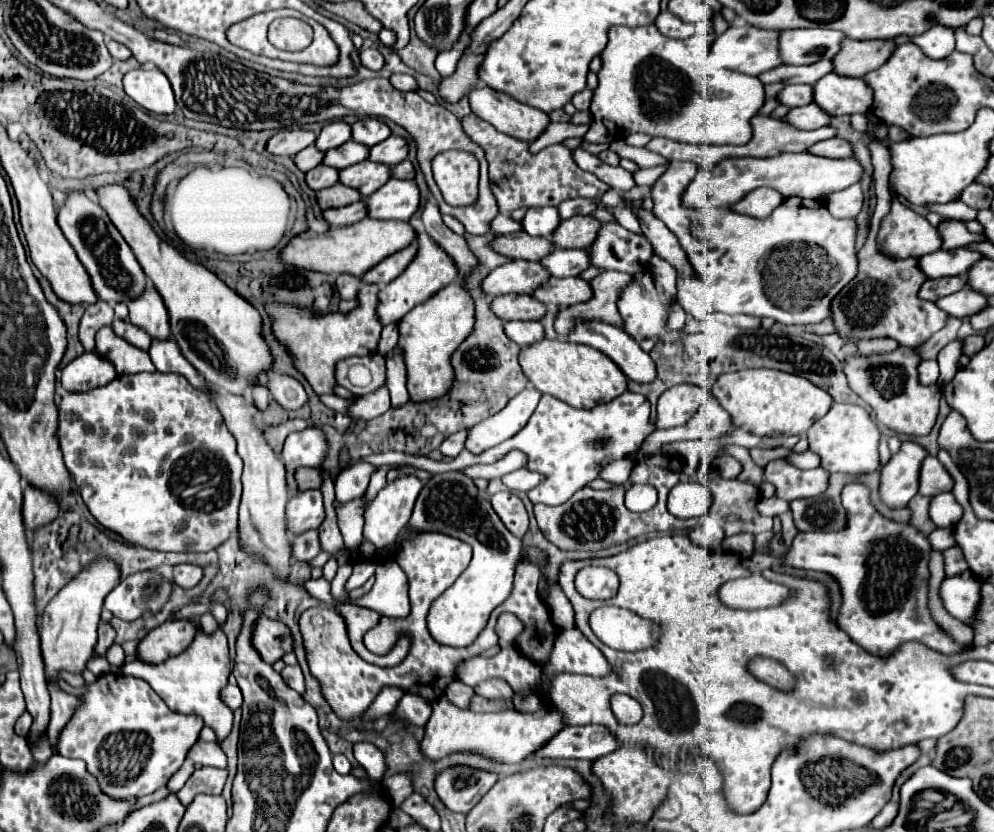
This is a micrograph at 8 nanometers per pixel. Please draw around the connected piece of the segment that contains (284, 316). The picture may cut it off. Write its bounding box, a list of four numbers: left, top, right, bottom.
[264,284,382,394]

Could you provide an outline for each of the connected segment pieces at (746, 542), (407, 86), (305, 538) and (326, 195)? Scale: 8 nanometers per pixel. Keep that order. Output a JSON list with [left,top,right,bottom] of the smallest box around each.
[[724,534,754,558],[390,74,418,92],[292,530,322,560],[318,184,362,210]]

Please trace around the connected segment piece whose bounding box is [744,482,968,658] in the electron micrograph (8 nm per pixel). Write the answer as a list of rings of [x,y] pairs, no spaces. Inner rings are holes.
[[[860,482],[846,484],[842,488],[842,504],[848,512],[848,526],[840,532],[800,532],[786,554],[782,556],[754,556],[744,564],[752,572],[760,572],[766,566],[776,564],[792,566],[798,570],[826,572],[830,574],[842,594],[842,606],[836,616],[836,624],[844,630],[852,642],[862,646],[870,654],[888,658],[902,644],[914,640],[942,654],[958,654],[968,650],[952,640],[930,616],[928,602],[928,560],[930,542],[910,522],[900,524],[882,516],[870,502],[868,486]]]

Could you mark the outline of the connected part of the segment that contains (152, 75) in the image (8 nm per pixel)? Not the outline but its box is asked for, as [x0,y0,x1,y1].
[124,68,176,114]

